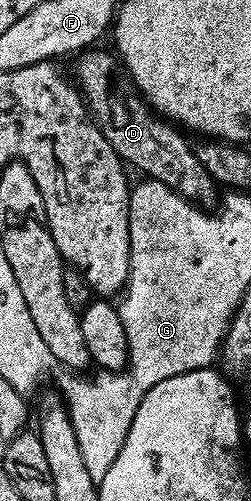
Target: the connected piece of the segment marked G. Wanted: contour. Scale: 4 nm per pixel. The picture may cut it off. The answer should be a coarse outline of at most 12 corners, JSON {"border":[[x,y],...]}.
{"border":[[166,184],[128,196],[128,364],[96,372],[96,483],[154,384],[213,365],[200,342],[200,209]]}

